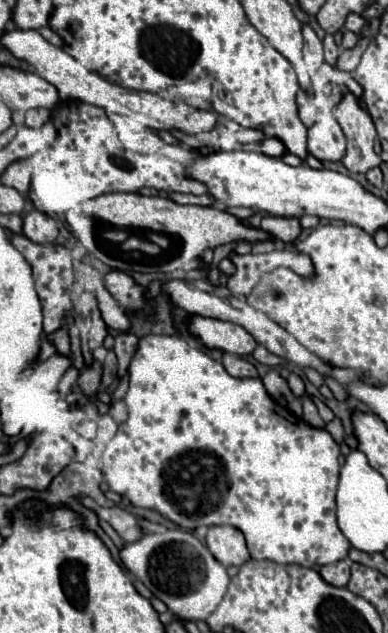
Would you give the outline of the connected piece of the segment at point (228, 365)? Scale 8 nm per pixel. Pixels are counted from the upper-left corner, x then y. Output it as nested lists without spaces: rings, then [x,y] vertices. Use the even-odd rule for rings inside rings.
[[[225,353],[225,355],[223,355],[223,367],[225,367],[225,371],[227,371],[229,375],[239,377],[239,379],[243,379],[243,377],[253,377],[253,379],[257,379],[257,377],[259,377],[259,375],[257,375],[257,369],[255,369],[251,363],[247,363],[245,359],[237,357],[237,355]]]

